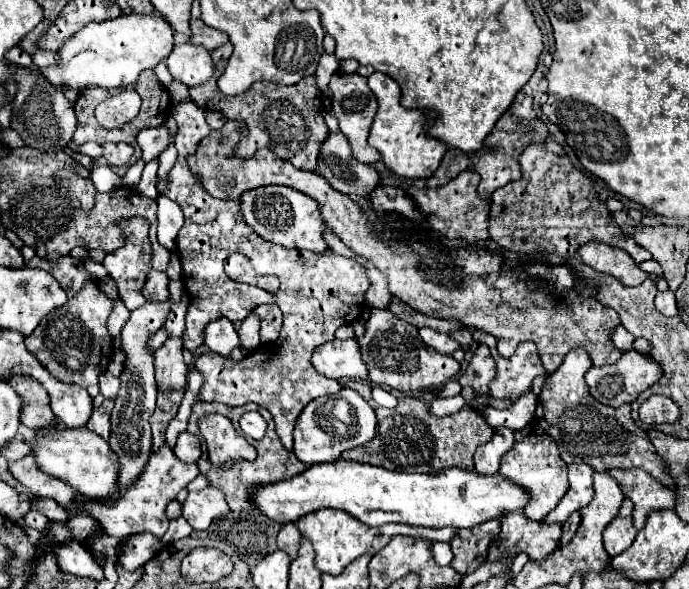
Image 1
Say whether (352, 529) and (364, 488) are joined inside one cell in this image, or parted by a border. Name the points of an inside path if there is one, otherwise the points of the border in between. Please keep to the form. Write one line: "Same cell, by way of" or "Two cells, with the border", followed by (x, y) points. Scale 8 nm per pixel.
Two cells, with the border (317, 511), (325, 509), (345, 511), (346, 514), (352, 515), (361, 523), (365, 523), (366, 526), (374, 528), (382, 527), (389, 523), (396, 523)

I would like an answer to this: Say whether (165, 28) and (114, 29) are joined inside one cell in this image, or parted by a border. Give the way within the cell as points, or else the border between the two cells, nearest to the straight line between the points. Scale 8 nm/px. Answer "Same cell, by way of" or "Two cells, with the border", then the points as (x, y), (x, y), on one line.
Same cell, by way of (146, 36)

